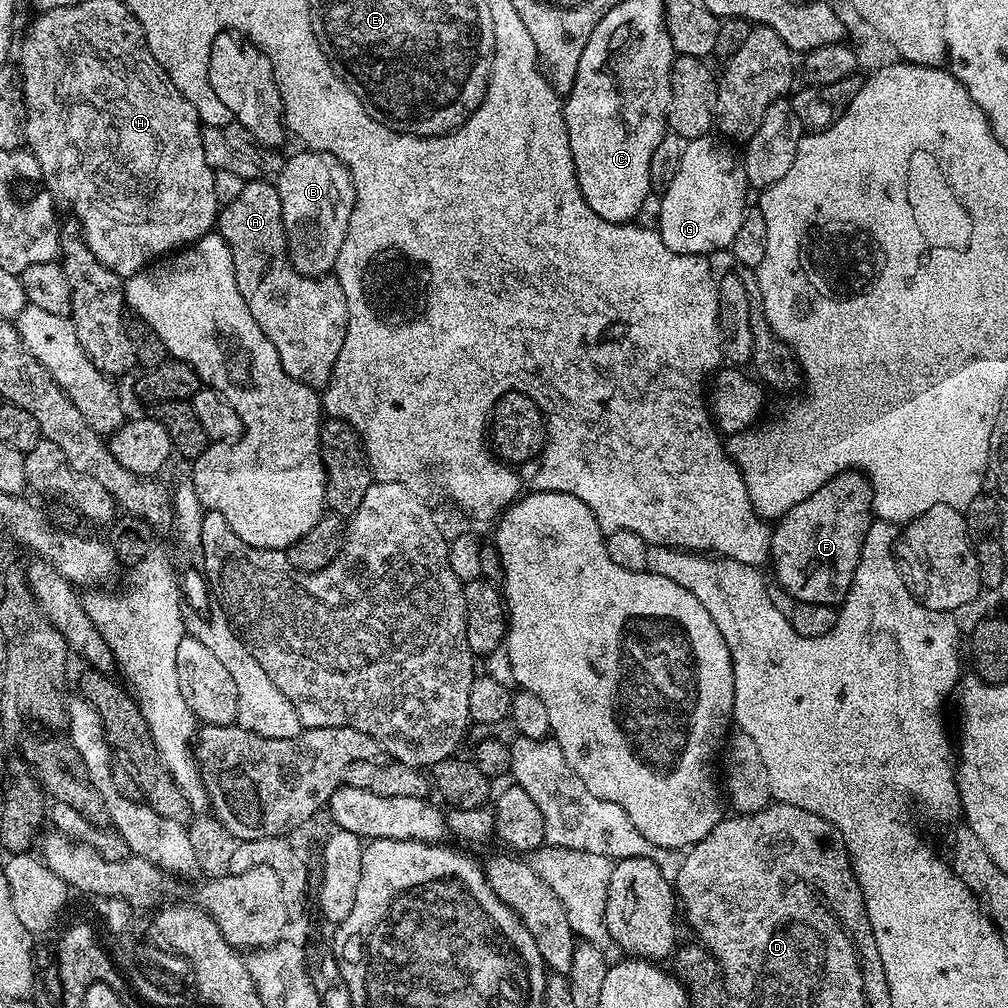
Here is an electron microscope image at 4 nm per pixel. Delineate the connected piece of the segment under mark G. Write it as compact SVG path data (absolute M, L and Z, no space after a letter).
M716 134L699 136L689 140L684 145L682 163L678 166L678 173L667 190L661 193L660 210L656 229L672 253L686 254L687 256L710 256L712 252L729 249L739 227L742 226L742 218L748 209L748 192L750 185L746 174L743 157L733 149L735 148L727 139Z

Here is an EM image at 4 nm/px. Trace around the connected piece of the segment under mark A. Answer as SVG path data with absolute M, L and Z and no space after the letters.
M264 178L249 180L245 183L244 189L238 198L229 204L223 205L218 212L218 234L223 240L228 241L228 249L232 255L234 262L234 274L238 282L238 290L242 294L245 306L250 310L250 314L254 314L254 322L258 322L258 326L262 330L262 334L266 334L266 338L274 346L274 350L278 350L280 361L282 362L282 370L286 370L286 374L290 374L290 378L294 378L298 382L302 382L306 386L322 390L328 385L328 380L332 376L332 367L338 358L338 354L342 350L342 346L346 342L346 322L348 321L348 311L346 310L346 294L342 294L342 286L336 281L335 275L329 274L322 277L303 276L298 274L298 270L294 270L294 266L288 260L288 239L284 237L284 223L282 223L282 202L278 198L278 190L275 183L269 182Z

